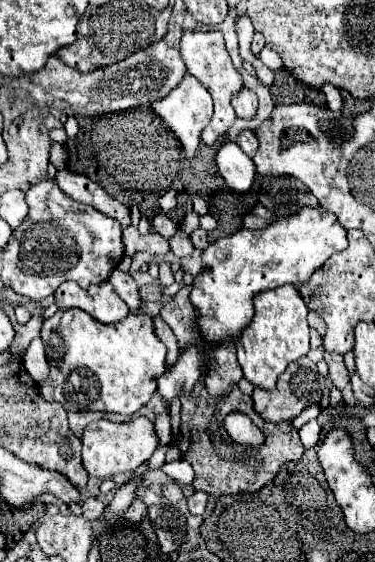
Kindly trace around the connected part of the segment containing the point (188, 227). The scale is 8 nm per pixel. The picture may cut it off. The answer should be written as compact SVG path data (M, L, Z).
M189 211L189 213L185 215L183 223L181 223L181 231L183 231L185 235L191 235L197 227L199 227L199 215L197 215L195 211Z

